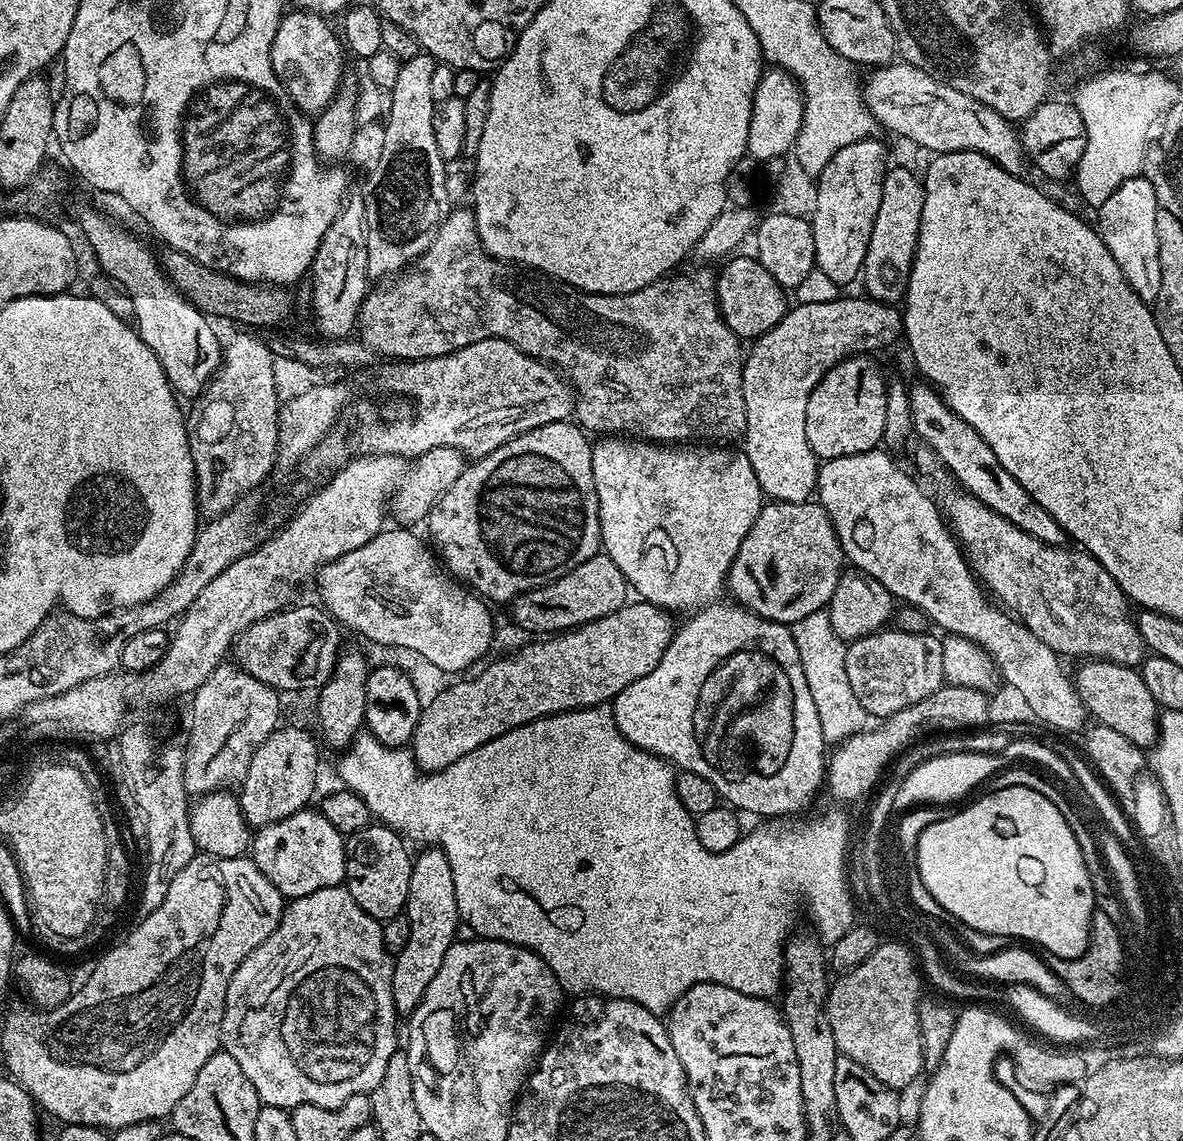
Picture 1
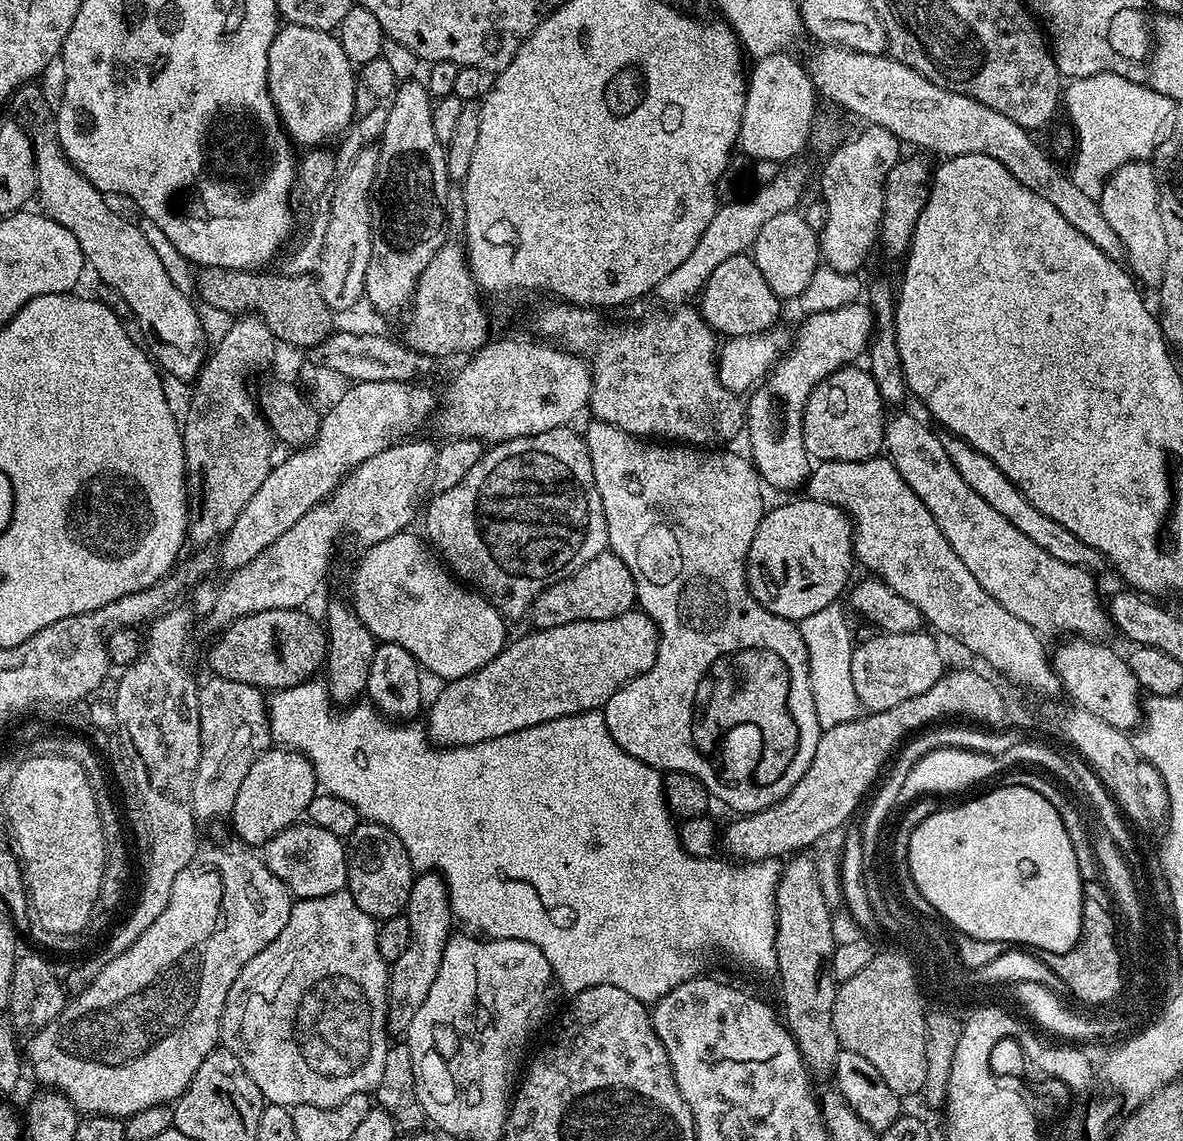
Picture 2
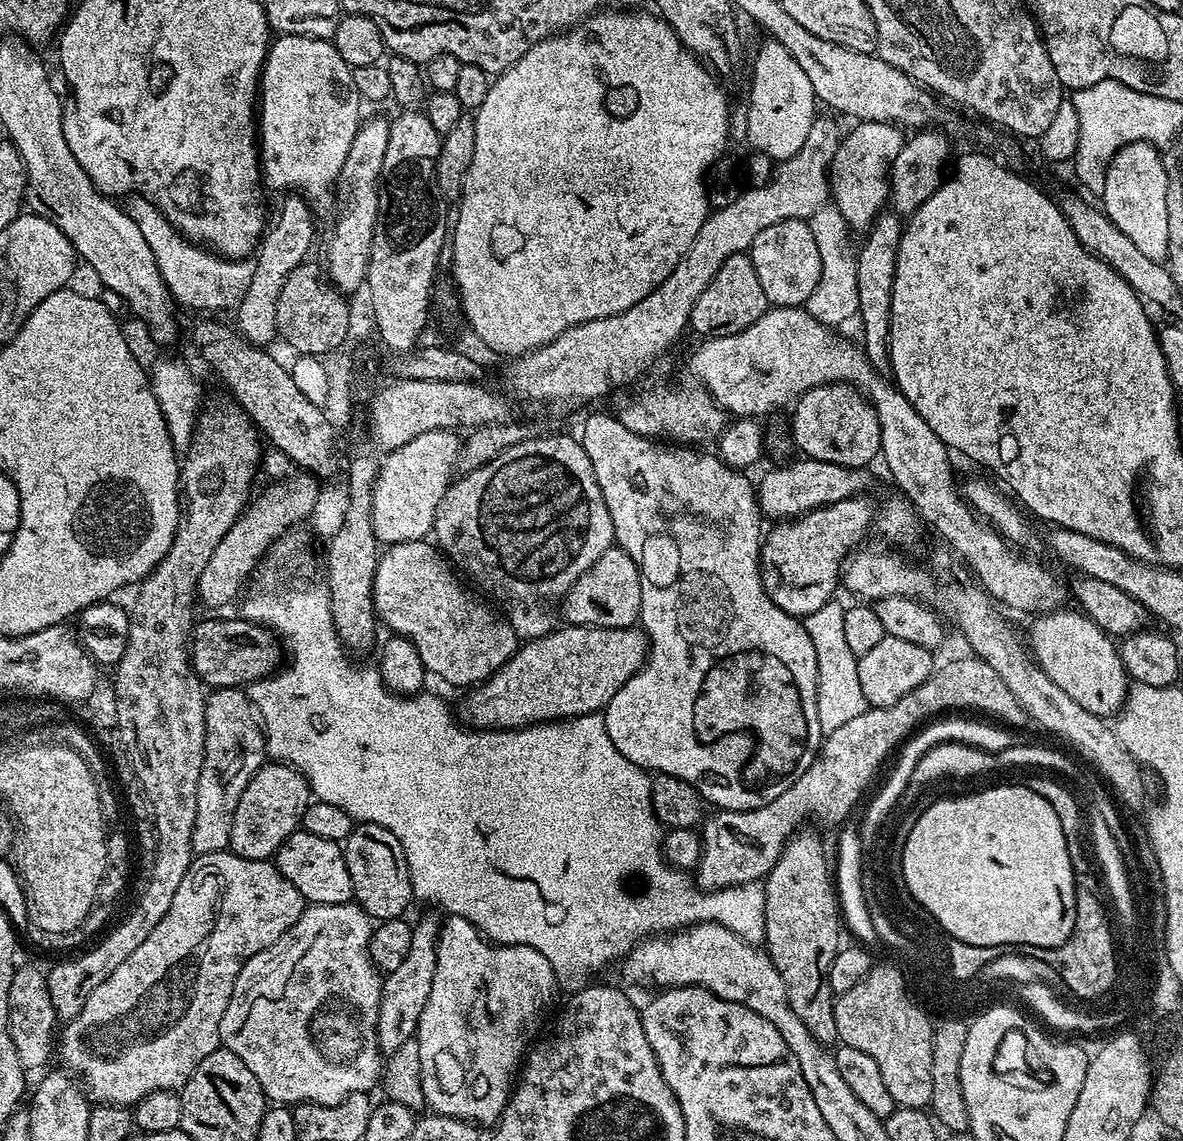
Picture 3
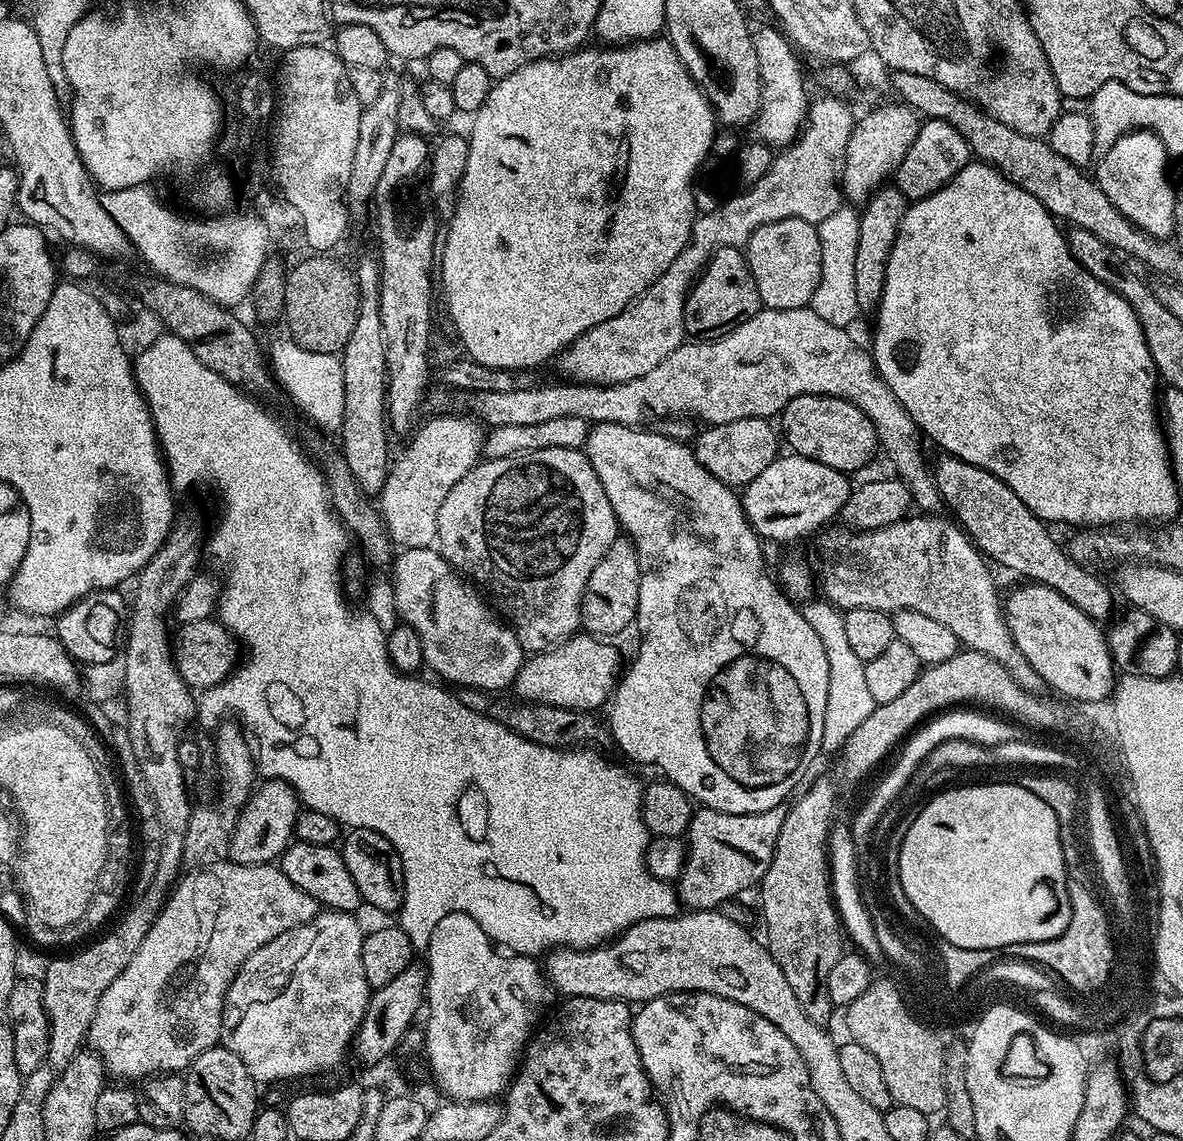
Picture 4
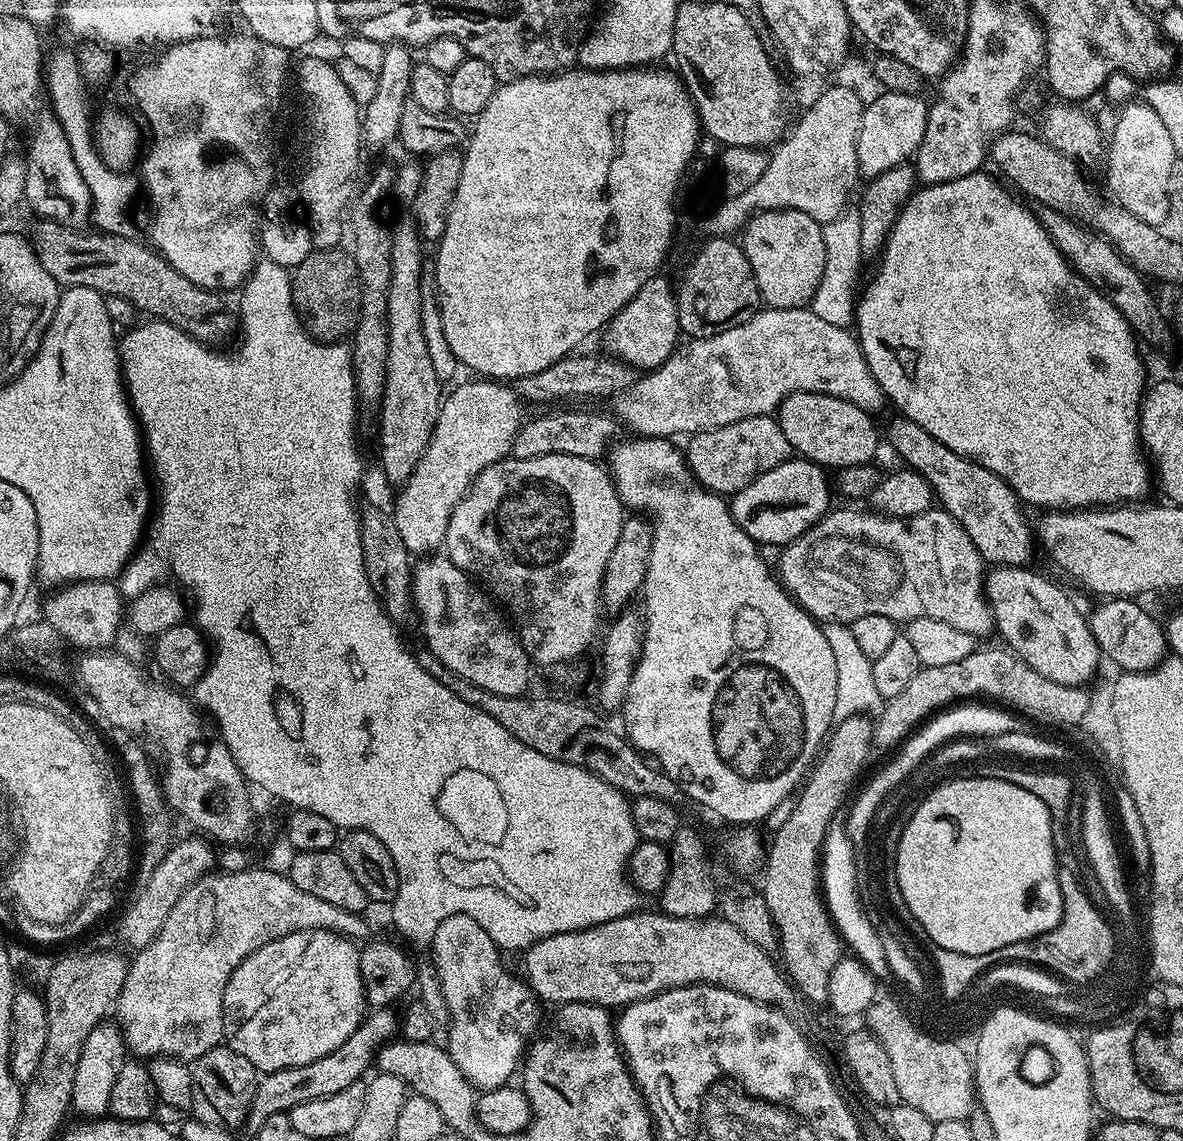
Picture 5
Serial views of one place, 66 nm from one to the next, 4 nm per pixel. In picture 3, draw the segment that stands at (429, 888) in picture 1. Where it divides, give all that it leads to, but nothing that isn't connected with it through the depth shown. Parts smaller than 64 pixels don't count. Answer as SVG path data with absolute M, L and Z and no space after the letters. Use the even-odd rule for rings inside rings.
M424 916L420 921L415 921L406 962L400 963L393 972L383 977L380 986L378 1022L376 1023L376 1045L381 1053L387 1054L395 1051L402 1042L415 1037L416 1027L422 1018L422 1010L426 1010L428 1005L430 986L434 986L436 939L440 936L440 926L441 921L435 920L432 916Z

